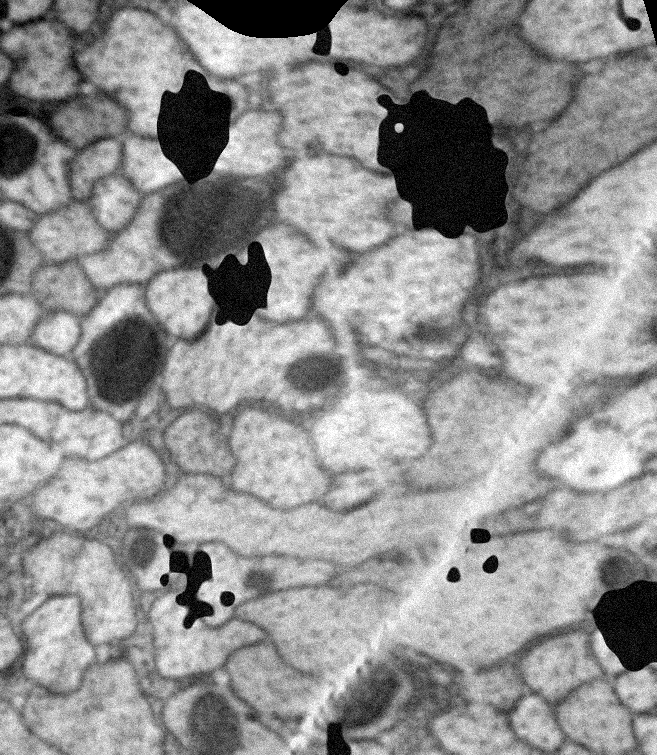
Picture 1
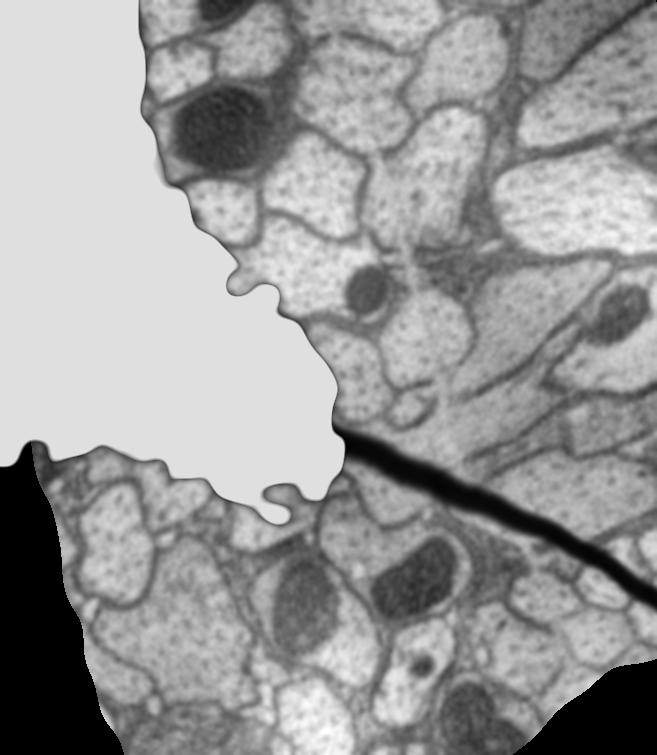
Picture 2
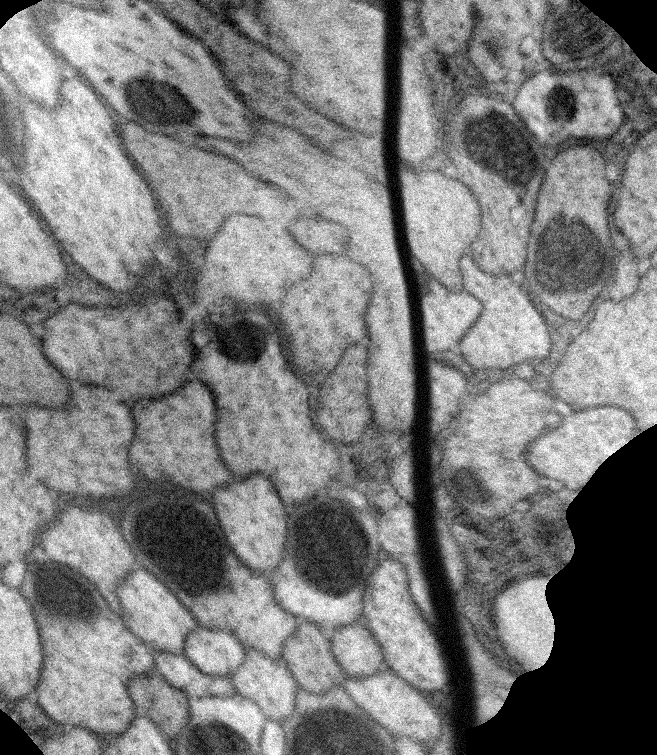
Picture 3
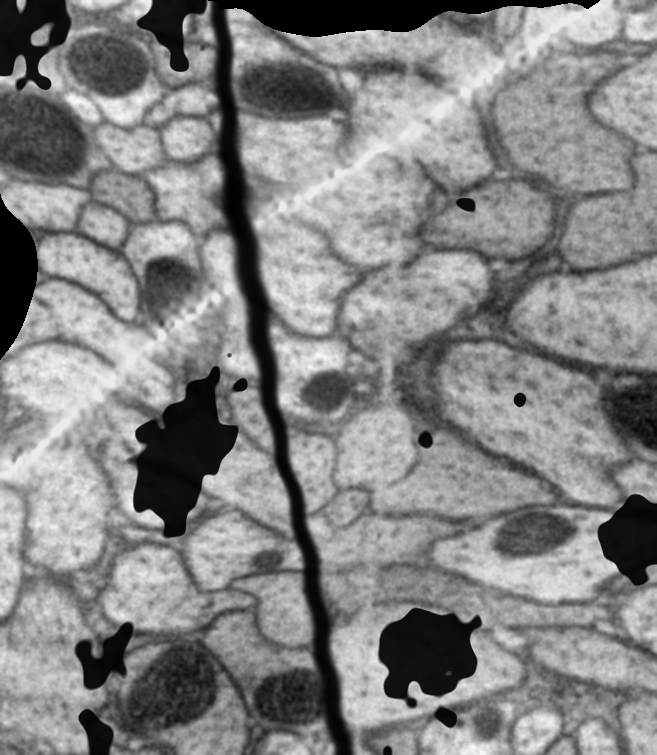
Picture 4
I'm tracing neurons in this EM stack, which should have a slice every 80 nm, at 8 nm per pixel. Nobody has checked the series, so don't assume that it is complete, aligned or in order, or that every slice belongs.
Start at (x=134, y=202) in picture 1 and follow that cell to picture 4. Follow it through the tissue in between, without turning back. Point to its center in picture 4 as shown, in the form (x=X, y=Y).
(x=183, y=140)

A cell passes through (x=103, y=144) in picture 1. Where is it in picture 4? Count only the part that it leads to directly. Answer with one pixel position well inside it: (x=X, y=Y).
(x=198, y=101)

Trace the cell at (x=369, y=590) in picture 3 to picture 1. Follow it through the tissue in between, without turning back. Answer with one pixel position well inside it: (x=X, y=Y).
(x=9, y=372)

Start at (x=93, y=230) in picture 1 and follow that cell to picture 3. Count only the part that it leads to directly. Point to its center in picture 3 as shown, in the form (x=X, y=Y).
(x=272, y=686)

